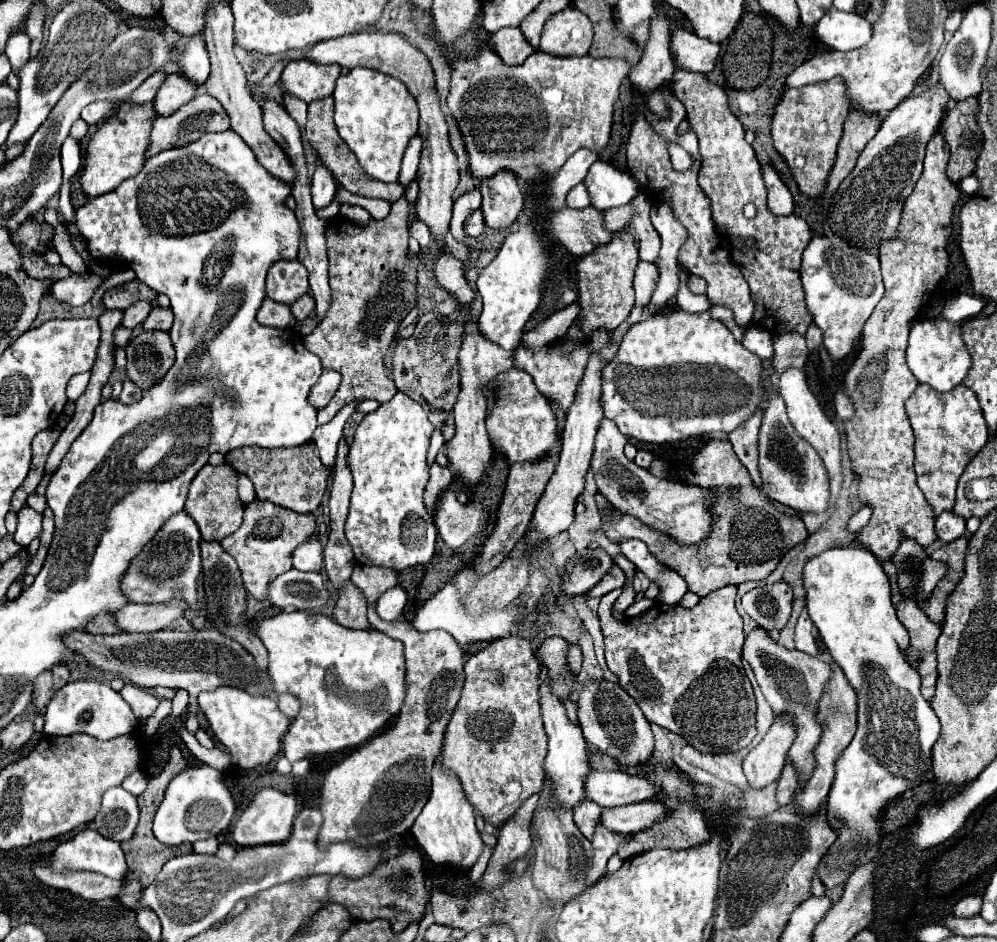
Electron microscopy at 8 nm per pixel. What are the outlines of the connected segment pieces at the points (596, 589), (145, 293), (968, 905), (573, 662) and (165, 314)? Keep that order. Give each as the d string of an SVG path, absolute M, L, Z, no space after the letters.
M615 564L615 566L611 568L611 572L609 572L607 576L603 576L603 580L591 588L589 596L603 596L603 594L607 594L607 592L611 592L611 590L615 590L615 588L623 588L623 584L625 584L625 574L623 574L623 570Z
M137 278L131 282L125 282L121 286L109 288L103 294L103 304L105 308L117 308L117 310L125 310L129 308L133 302L137 300L155 300L155 290L145 286L143 282L139 282Z
M967 896L955 906L955 914L961 918L971 918L981 912L981 898L979 896Z
M571 646L569 654L567 654L567 662L569 662L569 666L571 666L571 670L573 670L575 674L577 674L579 668L581 668L581 660L583 660L583 656L581 656L579 646Z
M155 306L149 314L149 318L143 322L145 330L169 330L173 324L173 312L171 308L159 308Z

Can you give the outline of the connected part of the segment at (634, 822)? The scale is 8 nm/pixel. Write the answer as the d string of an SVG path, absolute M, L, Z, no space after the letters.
M637 802L617 808L605 808L601 814L601 824L613 832L639 832L653 824L659 824L665 820L667 812L665 802Z

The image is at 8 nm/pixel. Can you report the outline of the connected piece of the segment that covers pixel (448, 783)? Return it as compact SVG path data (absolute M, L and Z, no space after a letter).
M441 764L433 766L431 796L423 806L421 814L417 816L411 834L417 846L423 850L423 854L437 866L453 866L459 870L469 870L481 858L485 844L481 840L479 830L475 828L475 810L471 804L467 804L457 776L445 772Z

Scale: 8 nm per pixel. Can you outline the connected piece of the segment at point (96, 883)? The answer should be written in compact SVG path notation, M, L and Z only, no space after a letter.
M33 866L33 872L41 882L47 882L51 886L63 886L65 890L71 890L73 894L85 900L115 898L121 890L121 882L93 872L73 872L67 876L59 876L49 870L43 870L41 866Z

